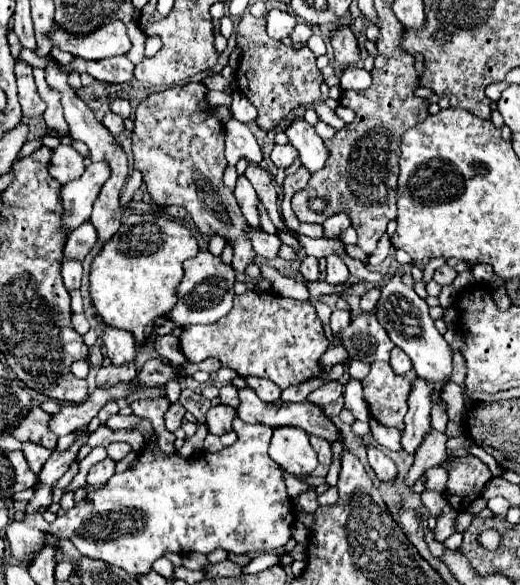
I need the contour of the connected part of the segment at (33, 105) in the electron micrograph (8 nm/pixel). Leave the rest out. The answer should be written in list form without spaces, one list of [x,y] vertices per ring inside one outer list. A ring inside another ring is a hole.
[[[16,59],[16,79],[18,79],[18,97],[24,117],[42,117],[46,103],[38,95],[38,87],[32,77],[32,67],[22,59]]]

